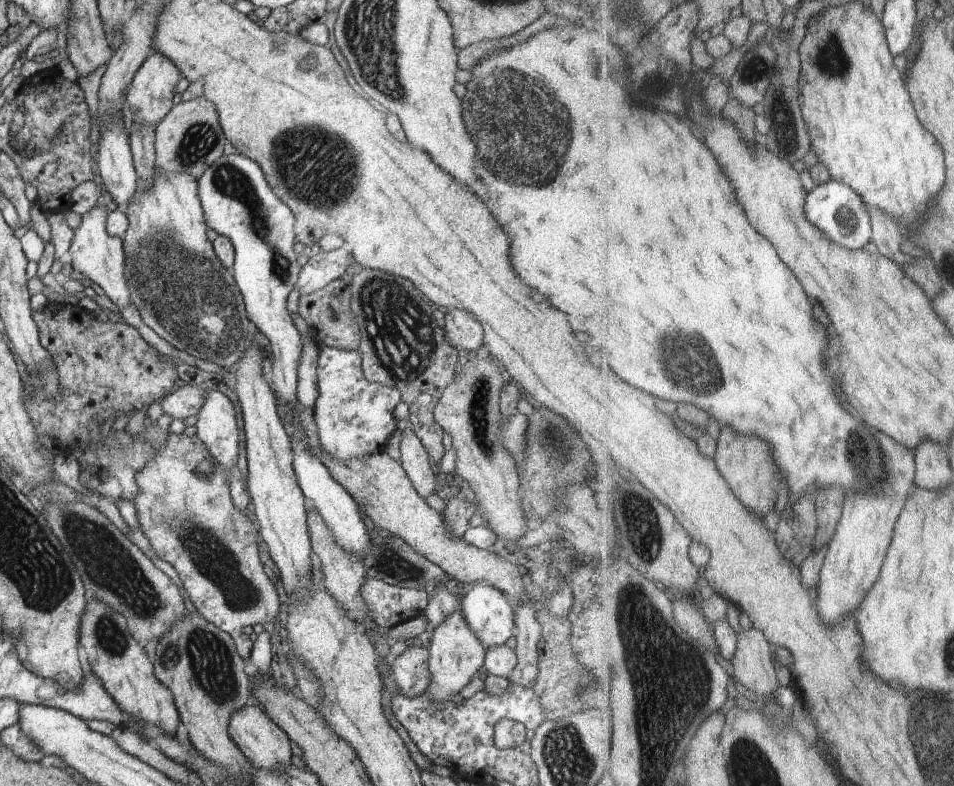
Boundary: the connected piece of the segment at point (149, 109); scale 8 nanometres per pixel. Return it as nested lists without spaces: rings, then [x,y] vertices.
[[[153,52],[138,69],[126,96],[128,108],[131,108],[134,124],[155,127],[170,112],[177,100],[177,96],[174,95],[174,88],[179,79],[180,74],[176,64],[170,58],[166,58],[162,52]]]

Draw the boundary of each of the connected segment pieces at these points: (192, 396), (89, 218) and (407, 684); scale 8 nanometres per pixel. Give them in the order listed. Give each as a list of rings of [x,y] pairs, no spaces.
[[[188,383],[179,389],[169,392],[161,401],[160,406],[168,416],[173,419],[186,419],[189,416],[197,416],[204,406],[206,392],[209,387],[200,387],[197,384]]]
[[[103,201],[94,206],[89,212],[82,215],[81,223],[72,236],[70,244],[69,258],[75,273],[79,276],[86,276],[104,290],[106,296],[118,308],[126,308],[130,305],[130,292],[128,284],[124,278],[124,268],[126,268],[125,252],[123,249],[123,239],[118,236],[110,236],[106,230],[108,214]]]
[[[422,646],[408,647],[391,665],[397,690],[414,698],[428,692],[432,674],[428,666],[428,649]]]

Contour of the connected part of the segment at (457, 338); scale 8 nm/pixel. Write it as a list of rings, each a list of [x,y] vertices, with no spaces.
[[[448,310],[445,314],[444,337],[448,344],[458,350],[468,350],[471,355],[484,343],[484,332],[480,322],[464,310]]]

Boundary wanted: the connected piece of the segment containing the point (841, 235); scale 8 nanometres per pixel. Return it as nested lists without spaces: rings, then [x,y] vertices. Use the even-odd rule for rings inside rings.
[[[833,178],[832,182],[817,185],[810,193],[807,209],[810,220],[822,228],[826,236],[850,250],[866,248],[874,240],[873,216],[867,200],[856,188],[842,180]]]

